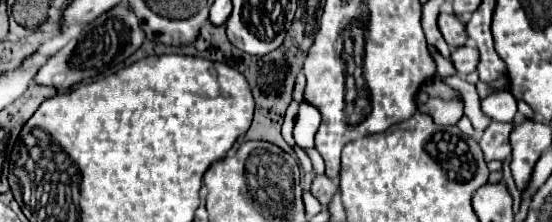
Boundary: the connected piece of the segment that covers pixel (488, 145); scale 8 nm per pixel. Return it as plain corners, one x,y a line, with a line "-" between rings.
497,121
485,129
479,141
485,153
485,161
493,161
493,159
503,161
511,155
511,145
509,145
511,131
513,131
513,123
497,123

